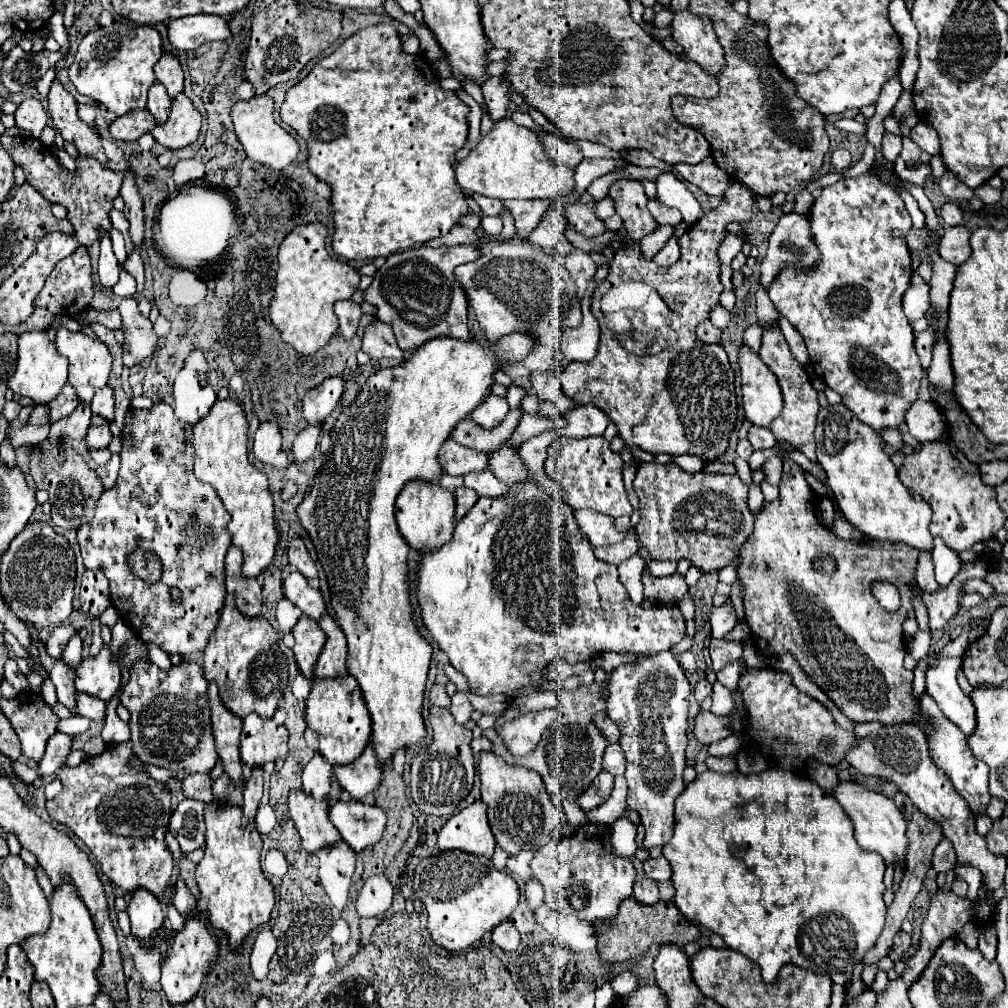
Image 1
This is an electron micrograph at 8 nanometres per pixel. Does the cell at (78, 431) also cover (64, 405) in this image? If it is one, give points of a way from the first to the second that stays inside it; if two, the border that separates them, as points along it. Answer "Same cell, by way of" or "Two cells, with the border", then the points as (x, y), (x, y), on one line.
Two cells, with the border (53, 423), (71, 416), (71, 414), (73, 414), (73, 412), (80, 406), (80, 403)

